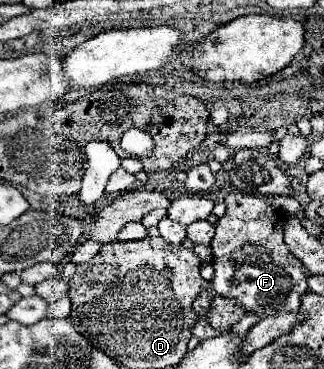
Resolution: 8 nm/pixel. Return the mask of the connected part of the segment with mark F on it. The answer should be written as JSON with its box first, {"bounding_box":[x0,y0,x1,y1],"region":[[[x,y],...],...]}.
{"bounding_box":[213,192,307,318],"region":[[[231,192],[225,198],[227,212],[215,224],[213,248],[213,280],[215,294],[235,300],[245,312],[261,318],[281,312],[299,312],[301,294],[307,290],[307,270],[289,252],[283,242],[283,222],[267,202],[267,196],[249,196]]]}

